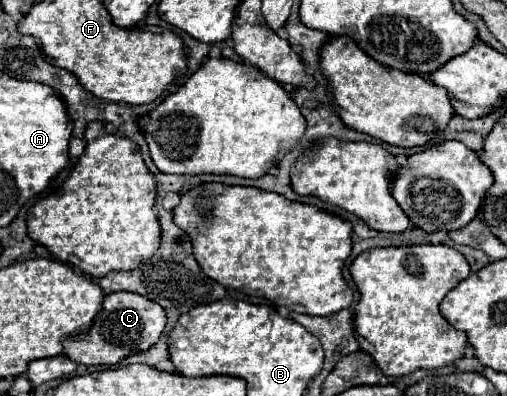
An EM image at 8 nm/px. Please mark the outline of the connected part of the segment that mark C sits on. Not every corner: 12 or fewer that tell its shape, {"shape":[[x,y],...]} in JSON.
{"shape":[[106,294],[92,328],[64,340],[76,364],[114,366],[158,342],[166,312]]}

